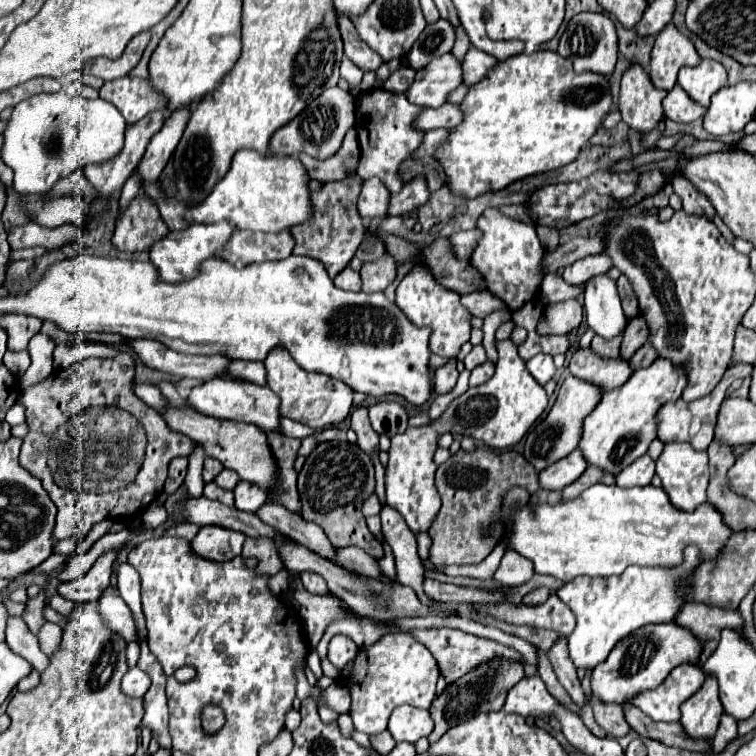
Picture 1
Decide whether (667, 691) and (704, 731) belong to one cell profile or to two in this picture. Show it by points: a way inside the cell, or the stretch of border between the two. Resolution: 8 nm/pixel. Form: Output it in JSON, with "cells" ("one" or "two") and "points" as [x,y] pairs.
{"cells":"two","points":[[679,722],[681,705],[684,702],[686,702],[688,698],[691,698],[702,687],[702,684],[704,684],[704,682],[706,681],[707,675]]}

